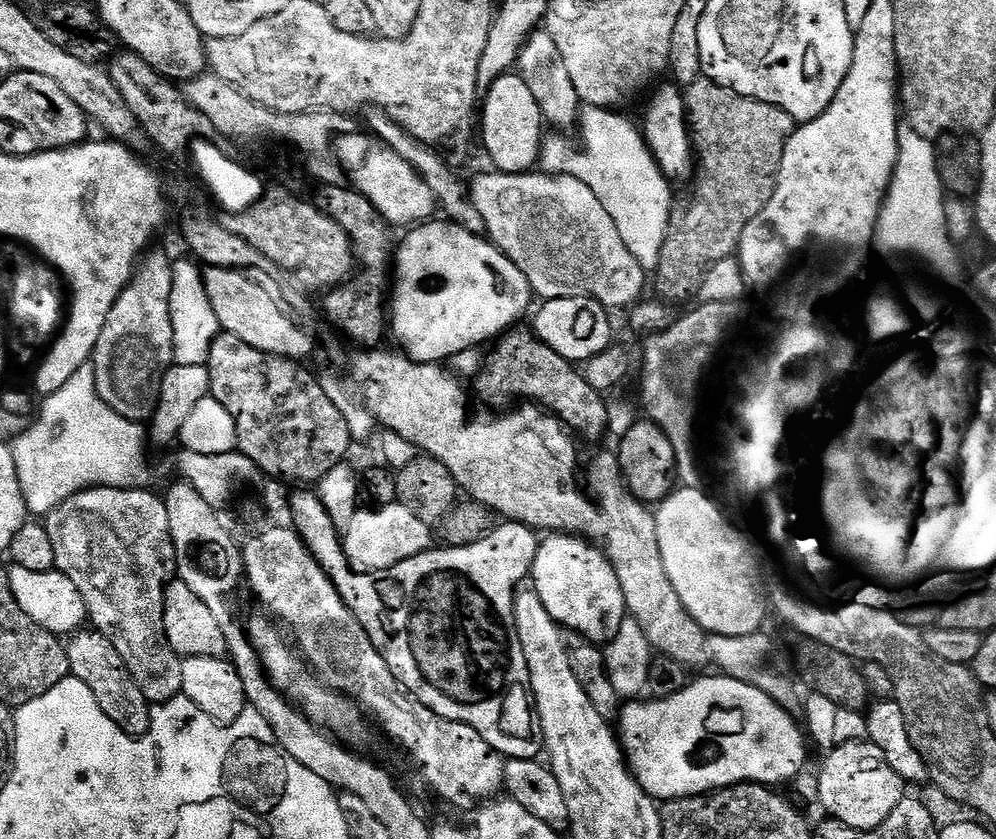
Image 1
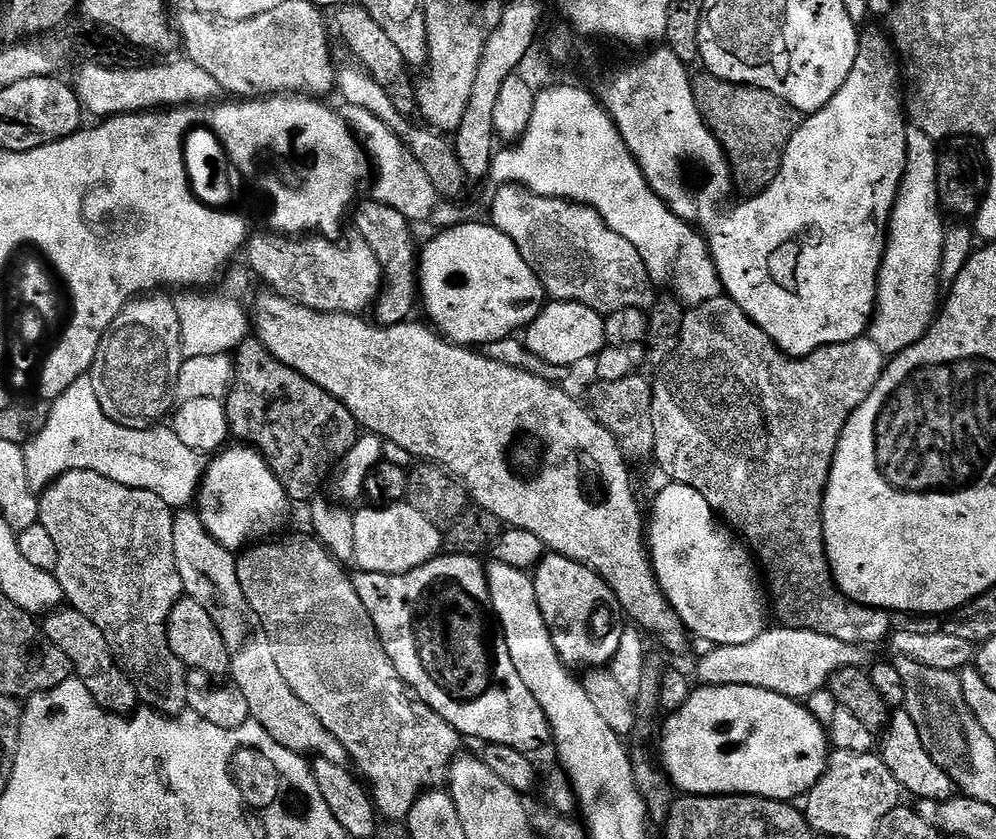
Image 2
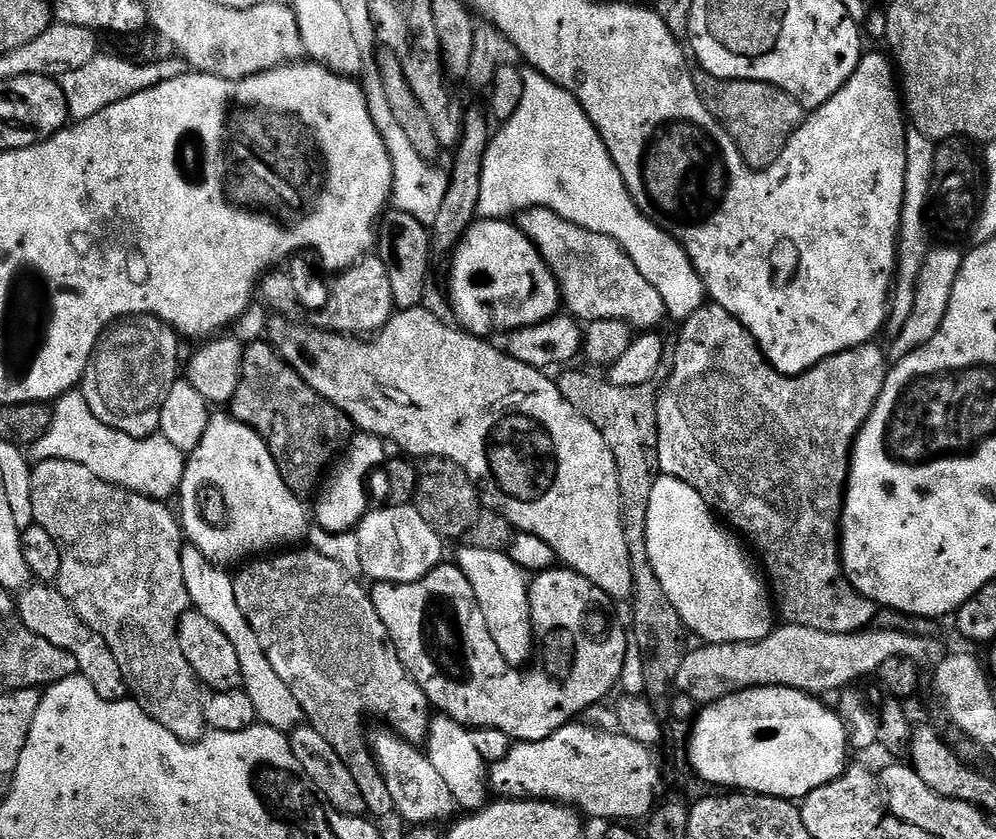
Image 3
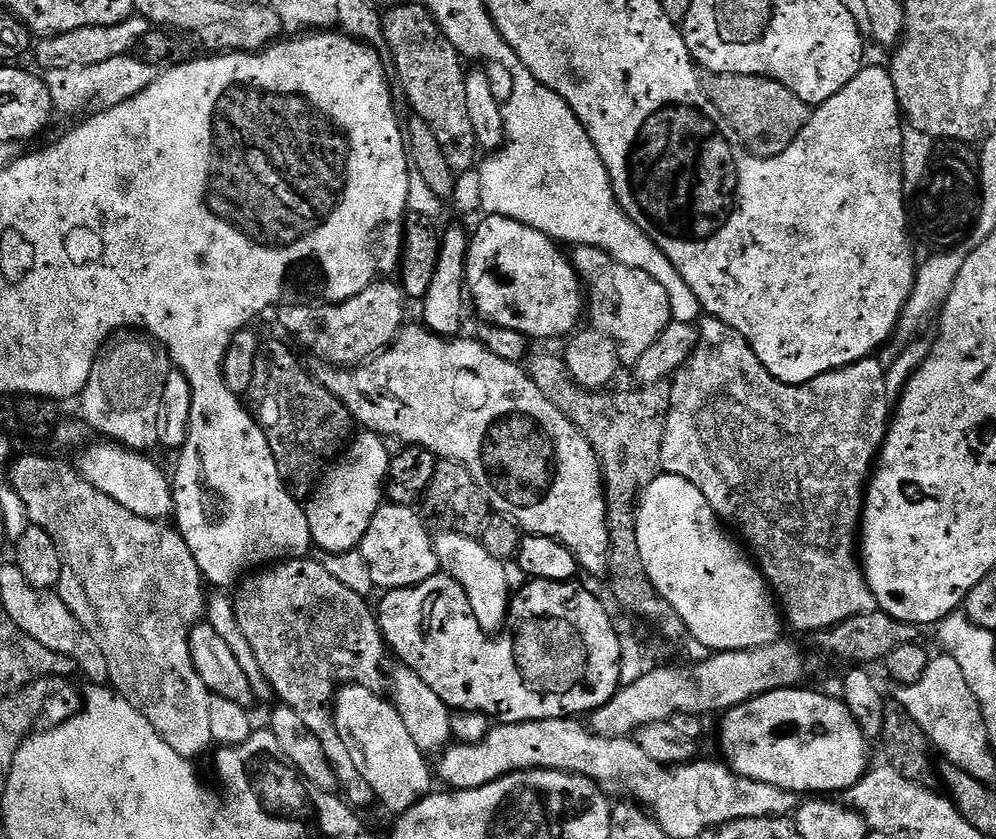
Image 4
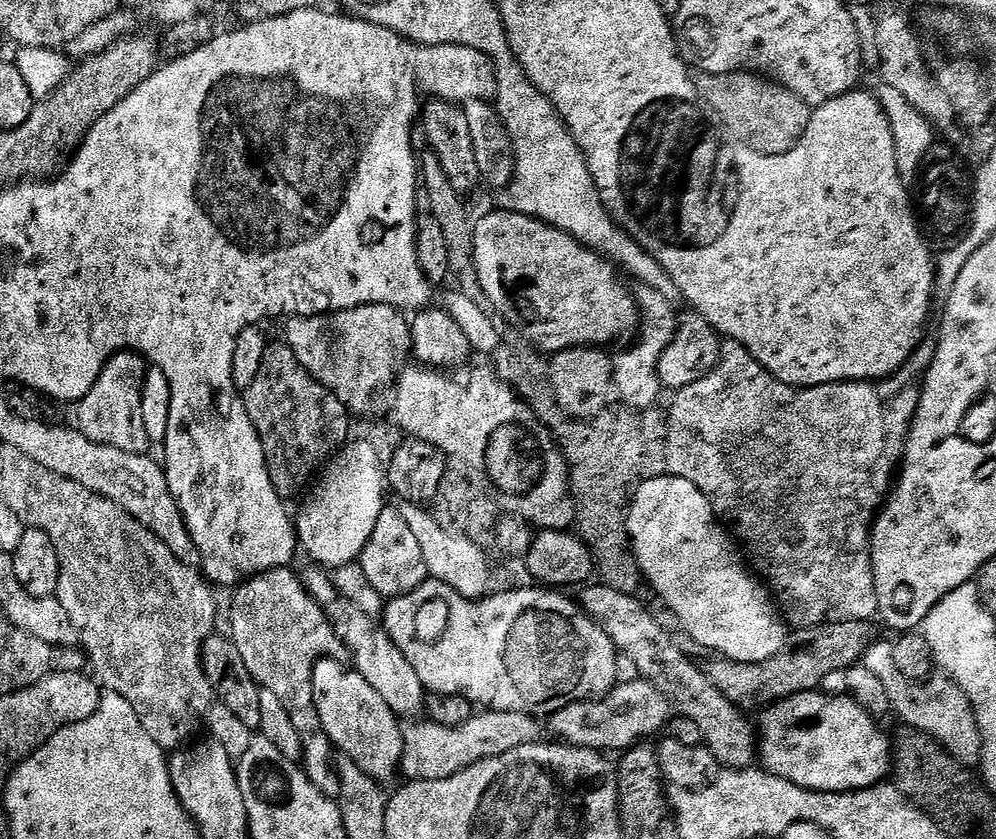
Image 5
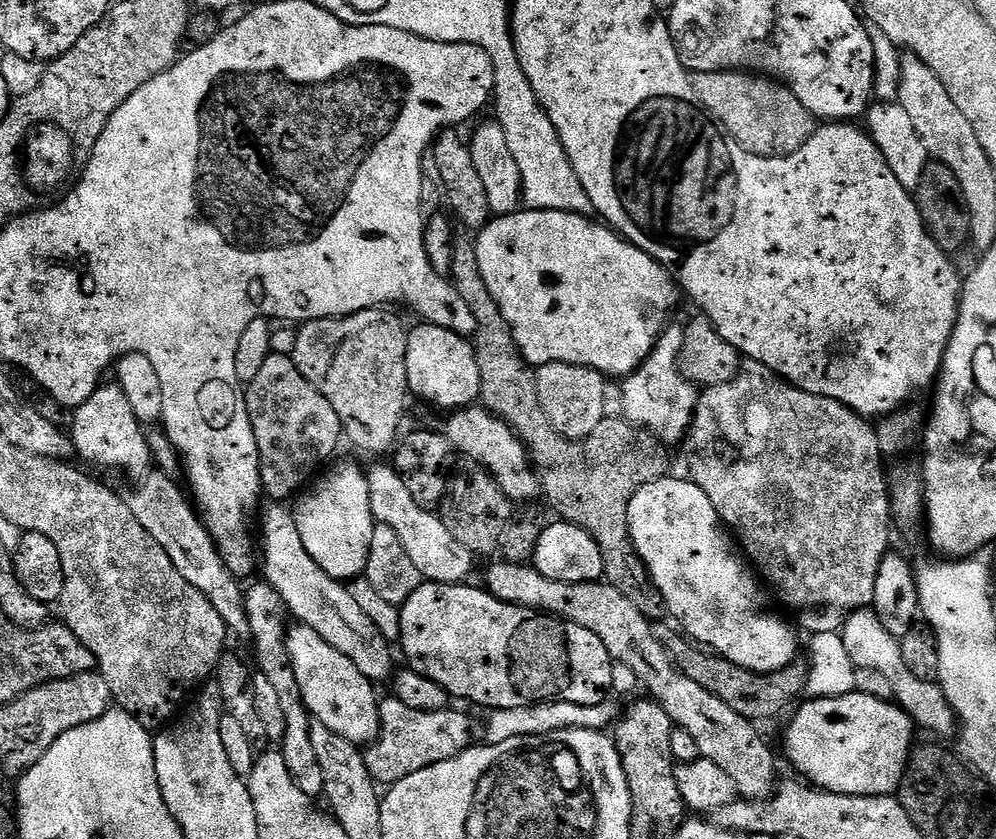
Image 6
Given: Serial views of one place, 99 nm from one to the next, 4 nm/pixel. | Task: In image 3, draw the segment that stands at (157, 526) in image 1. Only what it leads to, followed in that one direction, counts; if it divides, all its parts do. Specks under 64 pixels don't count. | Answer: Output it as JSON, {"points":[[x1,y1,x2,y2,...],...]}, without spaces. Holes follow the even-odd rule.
{"points":[[42,460,31,471,31,495,35,527,46,530,46,534,50,534,50,538,54,538,62,558,60,573,54,582,55,587,60,589,60,593,64,595,66,602,70,602,70,606,76,611,78,618,82,618,82,622,86,622,86,626,90,626,90,630,94,630,94,634,98,634,105,639,106,646,109,648,110,653,114,654,115,661,121,667,121,672,125,676,127,691,130,693,137,709,146,713,149,718,154,722,158,722,166,730,170,730,170,734,174,734,174,738,183,740,185,744,196,743,206,732,204,700,202,695,200,696,202,685,196,679,190,662,186,662,176,637,176,627,180,621,180,615,189,611,190,608,186,582,182,582,182,562,180,558,182,529,177,513,173,509,171,512,167,503,152,500,148,496,140,496,137,492,130,492,127,488,119,488,117,484,111,484,94,474,90,474,90,470,86,470,86,466,82,466,78,462]]}

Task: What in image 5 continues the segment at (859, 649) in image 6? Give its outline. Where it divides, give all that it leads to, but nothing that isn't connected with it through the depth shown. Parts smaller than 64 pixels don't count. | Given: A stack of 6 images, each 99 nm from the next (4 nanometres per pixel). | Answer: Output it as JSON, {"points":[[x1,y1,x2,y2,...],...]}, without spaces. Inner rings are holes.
{"points":[[873,642,865,651,862,663,866,670,874,673,882,686,886,686,886,694,890,694,892,712,904,719,903,723,910,728,917,728,936,740,951,756,965,766,976,766,980,763,980,731,972,704,966,694,953,680,947,678,929,679,927,682,917,682,906,678,902,670,898,670,898,662,894,662,892,644]]}

